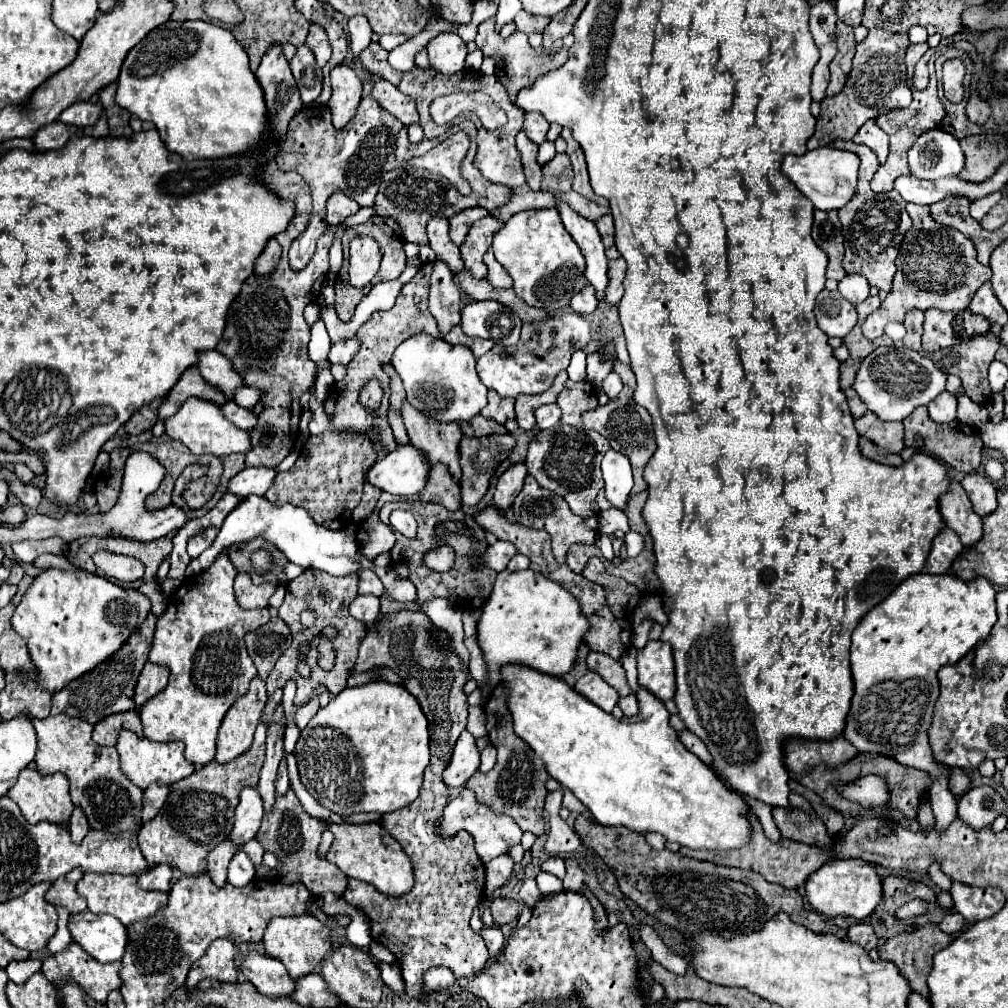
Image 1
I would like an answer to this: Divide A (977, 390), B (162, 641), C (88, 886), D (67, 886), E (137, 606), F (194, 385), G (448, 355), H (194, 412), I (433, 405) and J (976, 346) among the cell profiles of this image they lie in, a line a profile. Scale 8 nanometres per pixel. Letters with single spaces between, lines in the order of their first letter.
A J
B
C
D
E
F
G I
H

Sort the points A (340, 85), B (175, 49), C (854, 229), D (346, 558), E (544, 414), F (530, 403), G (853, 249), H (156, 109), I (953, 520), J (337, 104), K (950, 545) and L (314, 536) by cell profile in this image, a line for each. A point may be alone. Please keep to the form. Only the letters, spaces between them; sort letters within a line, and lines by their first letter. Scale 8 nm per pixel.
A J
B H
C G
D L
E
F
I
K

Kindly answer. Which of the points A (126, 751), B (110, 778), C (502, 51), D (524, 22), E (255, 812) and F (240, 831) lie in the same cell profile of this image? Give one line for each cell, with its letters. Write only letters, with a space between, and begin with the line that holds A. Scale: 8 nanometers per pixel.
A
B
C
D
E F

